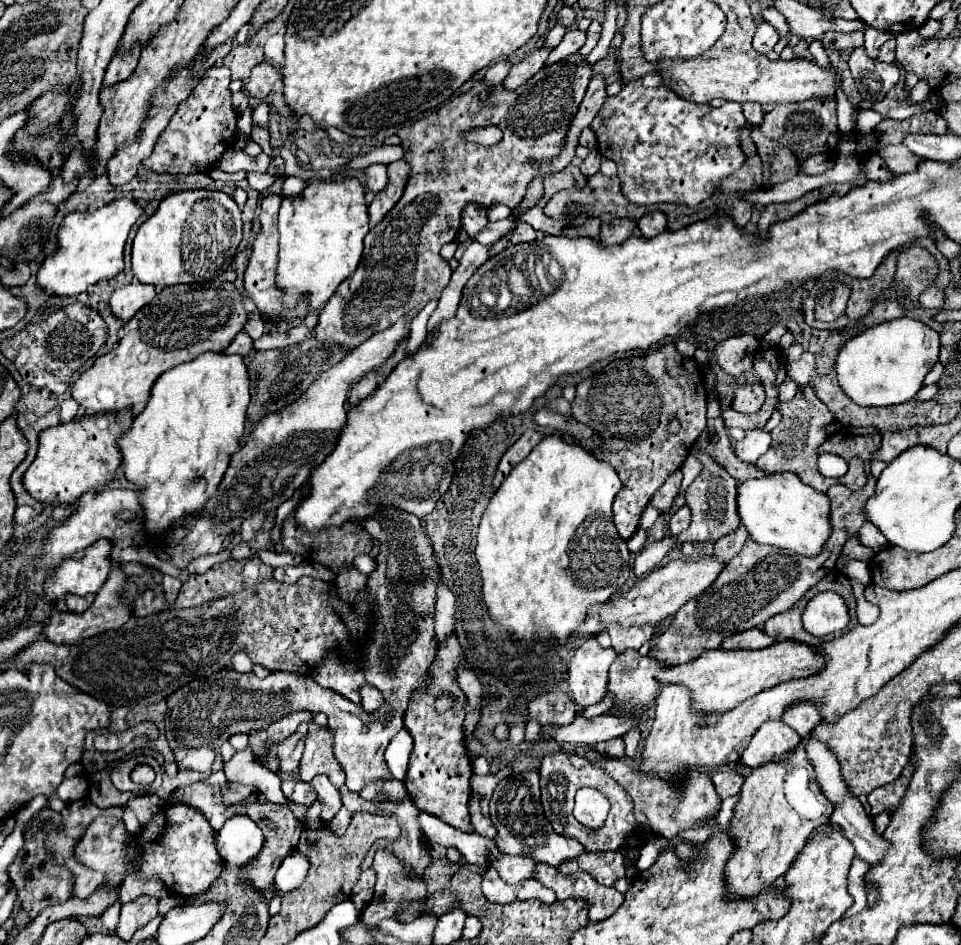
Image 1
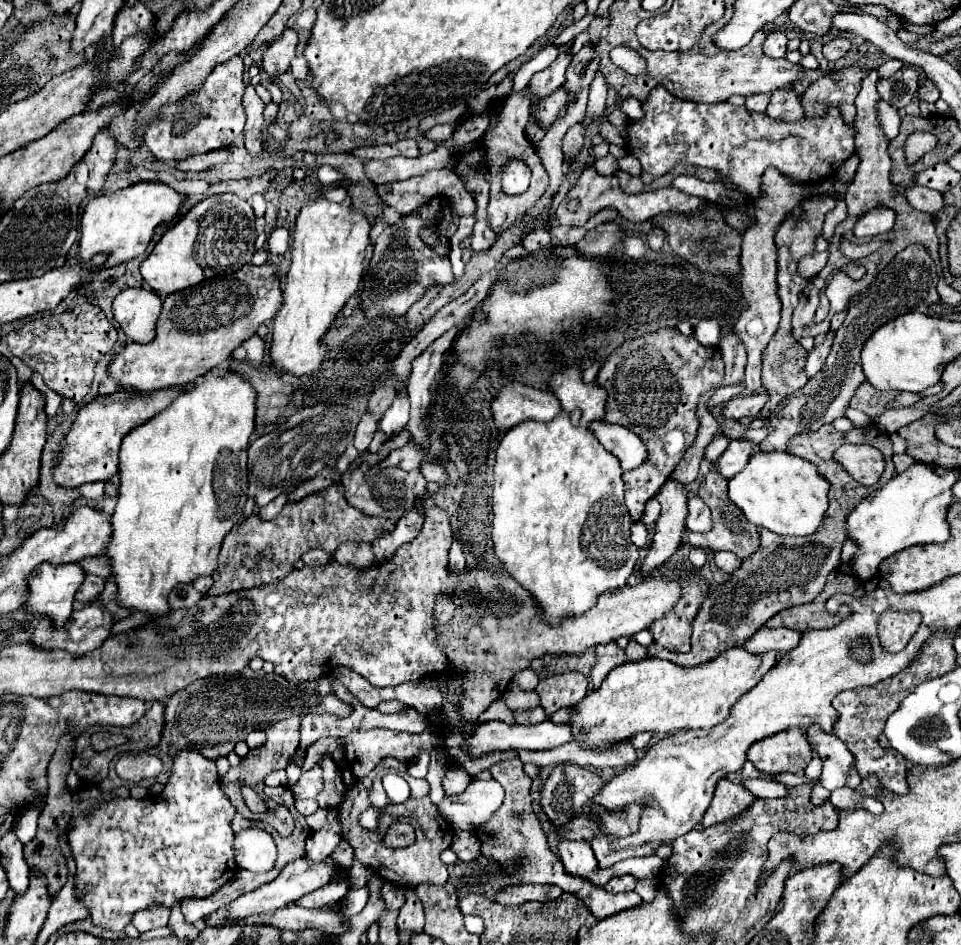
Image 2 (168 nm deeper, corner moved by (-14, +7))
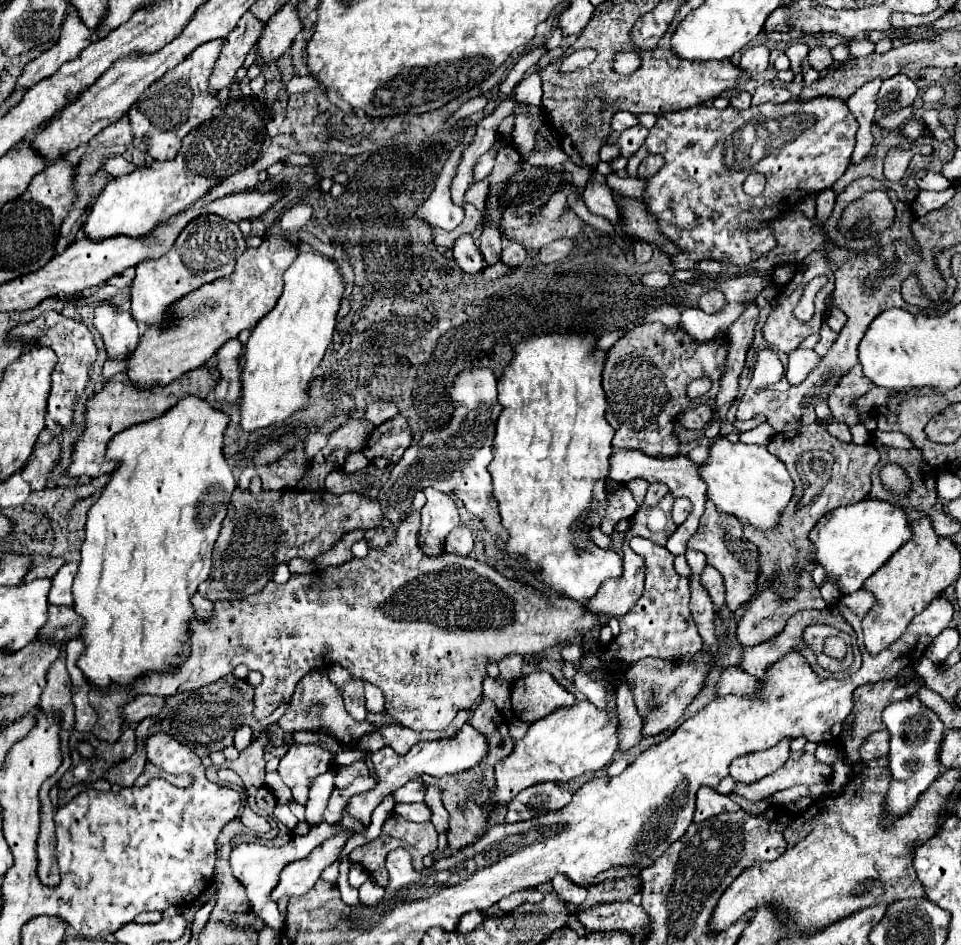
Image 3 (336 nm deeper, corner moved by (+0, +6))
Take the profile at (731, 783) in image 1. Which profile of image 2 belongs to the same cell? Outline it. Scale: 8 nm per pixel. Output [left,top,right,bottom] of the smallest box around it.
[742,777,786,799]

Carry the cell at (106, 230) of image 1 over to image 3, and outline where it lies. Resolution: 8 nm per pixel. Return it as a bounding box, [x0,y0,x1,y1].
[82,98,270,240]

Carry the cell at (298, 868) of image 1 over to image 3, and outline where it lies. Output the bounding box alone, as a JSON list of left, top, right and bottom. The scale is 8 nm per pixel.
[306,766,336,828]

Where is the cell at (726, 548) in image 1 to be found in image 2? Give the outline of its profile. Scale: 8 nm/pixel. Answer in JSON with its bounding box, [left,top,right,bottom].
[714,551,740,575]

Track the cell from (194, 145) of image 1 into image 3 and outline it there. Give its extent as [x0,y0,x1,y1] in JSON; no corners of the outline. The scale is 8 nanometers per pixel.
[128,40,224,160]

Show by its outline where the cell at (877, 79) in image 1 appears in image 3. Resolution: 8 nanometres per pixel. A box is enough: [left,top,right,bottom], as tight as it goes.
[878,74,918,114]

